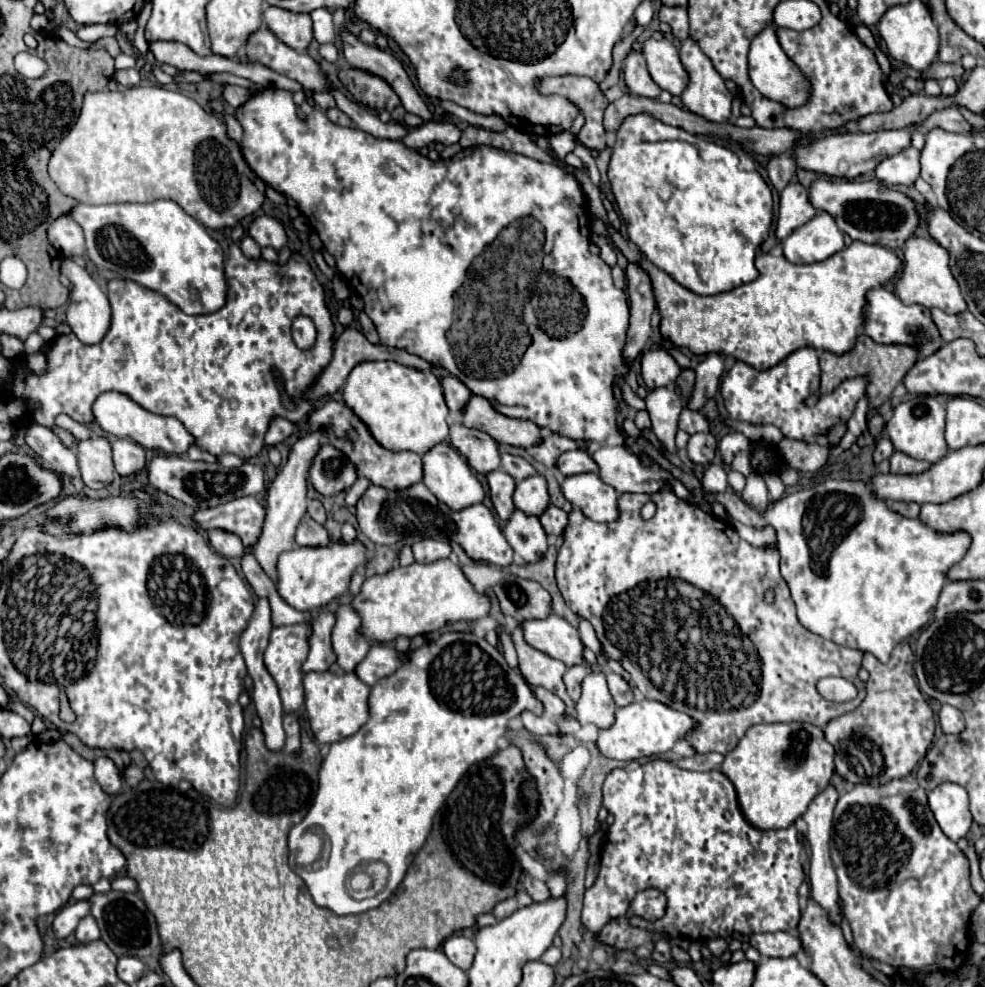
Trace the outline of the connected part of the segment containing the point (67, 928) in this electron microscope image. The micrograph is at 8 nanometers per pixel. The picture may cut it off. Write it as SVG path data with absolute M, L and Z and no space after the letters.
M77 901L77 903L65 905L65 907L55 915L55 921L53 921L53 925L51 925L55 939L65 939L65 937L69 937L69 935L75 931L79 919L85 917L85 915L89 915L89 903L87 903L87 901Z

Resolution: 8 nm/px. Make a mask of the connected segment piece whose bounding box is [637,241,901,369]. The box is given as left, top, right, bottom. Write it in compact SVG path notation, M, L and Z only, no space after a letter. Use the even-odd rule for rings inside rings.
M853 241L851 247L831 255L825 261L813 265L793 265L787 263L783 257L773 257L769 253L761 253L755 257L755 267L759 277L751 283L745 283L729 293L719 293L711 297L697 295L677 281L673 281L665 271L657 269L649 261L637 259L639 267L651 277L653 295L657 301L657 309L661 313L659 331L663 339L671 341L675 347L687 347L695 355L717 353L725 357L735 357L755 369L769 369L783 361L787 355L801 347L815 347L825 349L837 355L843 351L851 351L851 343L855 343L857 327L863 327L863 307L865 307L865 293L873 287L881 287L883 283L891 281L899 271L901 259L887 247L867 245Z

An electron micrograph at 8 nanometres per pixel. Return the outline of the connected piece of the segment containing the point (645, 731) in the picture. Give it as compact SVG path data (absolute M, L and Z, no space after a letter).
M641 699L633 701L627 707L619 707L615 711L615 723L607 729L599 729L597 749L601 751L603 757L619 761L651 757L669 751L677 739L685 737L687 731L691 731L691 727L695 727L695 721L689 715L679 713L663 703Z

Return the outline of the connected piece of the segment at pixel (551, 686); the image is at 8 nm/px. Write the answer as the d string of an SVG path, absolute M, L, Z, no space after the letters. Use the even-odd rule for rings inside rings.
M519 627L513 631L511 639L513 639L515 649L517 649L519 671L521 671L523 679L531 687L545 687L545 689L553 691L557 697L561 697L565 703L565 715L573 717L575 703L563 687L563 671L567 671L565 663L559 663L557 659L551 659L549 655L527 645L523 639L523 631L519 631Z

